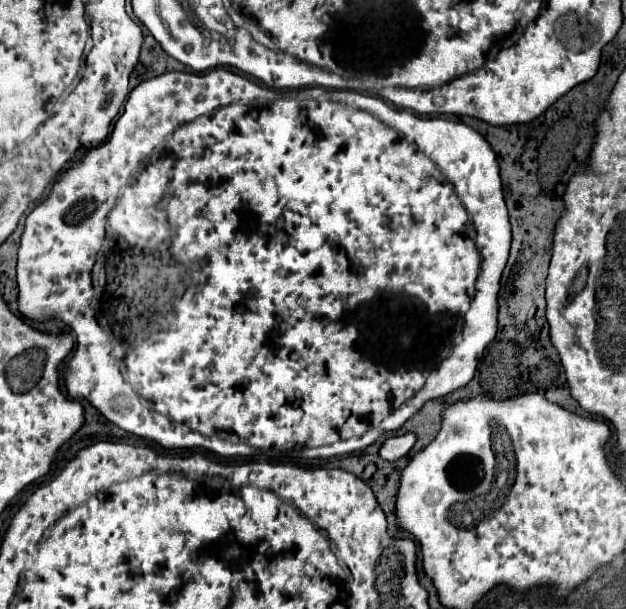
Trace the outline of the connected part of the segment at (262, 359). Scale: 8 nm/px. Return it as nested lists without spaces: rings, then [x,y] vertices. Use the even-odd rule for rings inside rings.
[[[222,68],[204,72],[204,74],[196,74],[196,72],[166,72],[166,74],[162,74],[162,76],[156,76],[156,78],[150,78],[150,80],[142,80],[142,82],[130,92],[130,96],[128,96],[128,100],[126,100],[126,104],[124,104],[124,114],[116,120],[116,126],[114,126],[114,130],[112,130],[112,136],[106,138],[100,146],[88,148],[86,154],[84,154],[80,160],[76,160],[66,172],[62,172],[62,174],[56,178],[56,182],[54,182],[50,194],[48,194],[48,198],[42,200],[42,202],[28,214],[28,218],[26,218],[26,228],[24,228],[22,242],[20,242],[20,250],[18,250],[18,310],[20,310],[20,314],[24,314],[28,320],[34,320],[34,322],[50,322],[50,320],[62,322],[62,326],[70,328],[70,330],[76,334],[76,348],[74,348],[72,358],[66,362],[66,368],[64,368],[64,384],[66,384],[66,390],[68,390],[68,394],[70,394],[72,398],[86,398],[86,400],[88,400],[106,420],[110,420],[110,422],[116,424],[118,428],[122,428],[122,430],[126,430],[126,432],[130,432],[130,434],[136,434],[136,436],[140,436],[140,438],[154,440],[154,442],[158,442],[160,446],[170,448],[170,450],[172,450],[172,448],[206,448],[206,450],[216,452],[216,454],[220,454],[220,456],[250,456],[250,454],[254,454],[254,448],[292,450],[292,448],[300,448],[300,446],[321,446],[317,448],[304,447],[298,452],[298,456],[302,456],[302,458],[330,458],[361,451],[362,448],[370,446],[376,438],[380,438],[384,432],[398,430],[398,428],[390,428],[390,426],[402,426],[410,416],[414,416],[414,414],[424,406],[424,402],[434,400],[434,398],[442,398],[442,396],[454,392],[456,388],[466,386],[466,384],[472,380],[472,376],[474,376],[474,372],[476,372],[476,366],[478,366],[478,360],[480,360],[484,348],[486,348],[486,346],[494,340],[494,336],[496,336],[496,326],[498,326],[498,322],[496,322],[496,316],[498,316],[498,300],[496,300],[496,296],[498,296],[498,290],[500,290],[500,276],[502,276],[502,270],[504,270],[504,266],[506,266],[508,252],[510,252],[510,222],[508,222],[508,210],[506,210],[506,204],[504,204],[504,194],[502,194],[502,184],[500,184],[496,154],[492,152],[492,148],[488,146],[488,142],[486,142],[476,130],[472,130],[470,126],[466,126],[466,124],[462,124],[460,121],[448,120],[448,118],[443,116],[426,117],[408,112],[408,110],[396,110],[396,108],[392,108],[388,102],[384,102],[382,98],[370,96],[370,94],[360,94],[360,92],[354,92],[354,90],[336,90],[336,100],[340,100],[342,104],[340,104],[340,102],[334,102],[334,100],[326,100],[326,98],[314,98],[314,88],[311,87],[291,91],[274,90],[256,84],[256,82],[252,82],[252,80],[240,76],[240,74],[230,72],[230,70],[222,70]],[[164,140],[168,142],[166,149],[161,149],[159,153],[152,153],[154,152],[154,148],[160,146]],[[424,152],[428,152],[428,156],[432,156],[432,160],[436,160],[436,164],[440,164],[440,170],[442,170],[444,174],[436,168],[436,164],[434,164]],[[92,266],[94,266],[94,286],[96,286],[96,312],[98,312],[98,322],[100,322],[100,326],[102,326],[108,334],[112,334],[112,338],[114,338],[114,340],[112,340],[112,342],[114,342],[114,356],[116,356],[116,358],[118,358],[118,350],[122,350],[122,356],[120,356],[118,362],[116,362],[114,356],[112,356],[112,346],[110,346],[108,338],[106,338],[104,334],[100,334],[100,326],[98,326],[98,322],[96,322],[96,318],[94,318],[94,310],[92,310],[92,306],[90,306],[90,300],[92,300],[92,296],[94,296],[94,290],[92,290]],[[184,292],[188,292],[188,316],[184,316],[184,312],[180,312],[180,300],[184,300]],[[418,342],[424,342],[426,346],[436,346],[436,352],[438,352],[436,356],[444,354],[446,350],[452,350],[452,348],[454,348],[454,350],[452,350],[452,354],[450,354],[436,370],[430,372],[430,376],[428,376],[426,384],[422,386],[422,390],[418,390],[408,402],[404,402],[400,408],[396,408],[396,412],[392,412],[392,402],[394,402],[394,398],[392,398],[392,376],[394,376],[394,374],[400,374],[400,372],[402,372],[400,376],[404,376],[404,370],[406,370],[406,368],[404,368],[402,364],[394,364],[392,358],[388,358],[388,356],[386,356],[386,358],[380,358],[380,354],[382,354],[380,348],[382,348],[382,346],[418,346]]]

